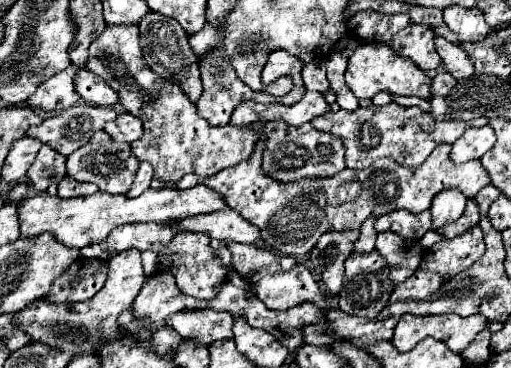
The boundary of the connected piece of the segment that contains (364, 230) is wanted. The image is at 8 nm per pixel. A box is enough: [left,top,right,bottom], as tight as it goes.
[353,216,377,254]

